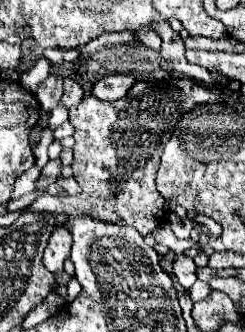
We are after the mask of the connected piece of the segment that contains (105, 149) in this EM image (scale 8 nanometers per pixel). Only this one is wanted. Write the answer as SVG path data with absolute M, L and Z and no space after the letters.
M161 69L161 71L163 71L163 77L161 77L161 79L157 79L157 81L153 81L153 77L149 77L149 79L139 79L139 81L133 85L133 89L131 89L123 99L119 99L119 101L115 101L115 103L99 101L99 99L95 99L93 95L89 95L89 97L83 97L83 101L81 101L77 107L71 107L71 109L69 109L69 121L71 121L71 125L75 127L75 133L73 133L75 147L73 147L73 165L71 165L71 167L73 167L73 177L75 177L77 183L83 187L83 193L79 193L79 195L75 195L75 197L69 197L69 195L65 195L65 197L51 197L51 203L49 203L47 197L43 195L43 197L39 197L39 199L31 205L31 209L35 209L35 211L51 211L51 213L69 213L69 215L87 215L87 217L91 217L91 219L101 219L103 223L115 223L115 225L121 225L121 227L123 227L123 225L129 225L129 227L135 227L143 237L145 237L151 229L163 225L167 211L165 211L165 207L163 207L165 199L163 199L161 193L155 189L155 173L157 173L157 169L159 169L161 153L163 153L163 149L165 149L165 145L167 145L167 139L171 137L171 133L173 133L173 129L177 127L177 123L179 123L179 119L183 117L183 113L191 111L191 107L207 105L207 103L223 103L223 105L227 105L227 103L223 101L223 97L221 97L217 91L213 91L211 85L207 85L207 83L203 83L203 81L195 81L195 79L183 77L183 75L179 75L177 71L173 71L173 69Z

